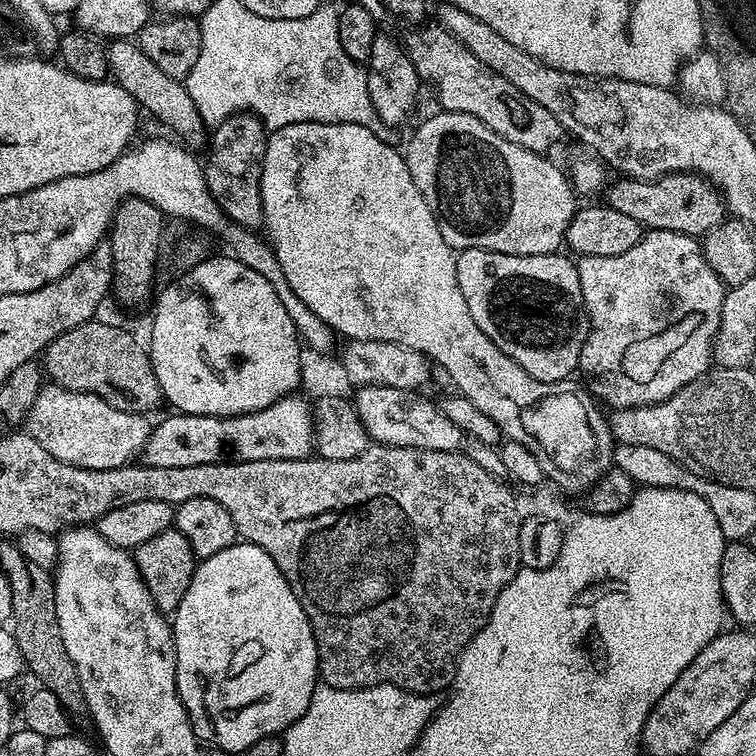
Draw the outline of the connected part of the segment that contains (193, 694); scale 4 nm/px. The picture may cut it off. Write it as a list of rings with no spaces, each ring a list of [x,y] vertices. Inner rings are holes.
[[[237,542],[231,544],[226,550],[218,550],[218,554],[214,554],[210,558],[200,560],[196,566],[194,578],[190,582],[182,602],[176,607],[170,623],[172,637],[176,643],[176,689],[180,695],[180,701],[184,704],[184,709],[188,711],[192,729],[196,731],[197,737],[205,745],[217,744],[219,748],[230,754],[244,752],[247,748],[254,747],[259,740],[266,739],[267,736],[277,735],[276,737],[279,737],[287,732],[291,724],[298,722],[298,718],[302,718],[302,714],[306,714],[320,674],[318,646],[314,638],[314,630],[310,626],[310,618],[306,618],[306,610],[302,610],[302,602],[296,597],[294,590],[290,590],[290,582],[286,582],[282,570],[278,570],[274,558],[270,558],[270,554],[266,554],[266,550],[247,542]]]

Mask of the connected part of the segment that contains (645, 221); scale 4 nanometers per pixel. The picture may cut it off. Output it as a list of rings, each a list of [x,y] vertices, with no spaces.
[[[672,172],[657,180],[616,179],[606,188],[608,207],[622,210],[622,214],[634,218],[646,230],[674,230],[703,238],[726,219],[726,205],[717,186],[694,172]]]

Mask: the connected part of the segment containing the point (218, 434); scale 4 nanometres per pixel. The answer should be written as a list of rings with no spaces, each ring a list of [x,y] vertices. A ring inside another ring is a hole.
[[[300,394],[284,396],[278,402],[257,412],[241,416],[186,416],[171,414],[153,427],[142,453],[143,463],[150,466],[202,466],[229,462],[258,462],[259,460],[303,460],[314,452],[314,408]]]

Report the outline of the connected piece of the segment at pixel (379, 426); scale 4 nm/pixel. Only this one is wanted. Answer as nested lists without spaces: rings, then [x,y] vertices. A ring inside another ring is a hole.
[[[365,384],[355,389],[354,403],[362,426],[368,431],[369,441],[383,446],[421,448],[439,452],[455,452],[461,447],[462,433],[435,403],[431,404],[419,391],[407,392],[390,386]]]

